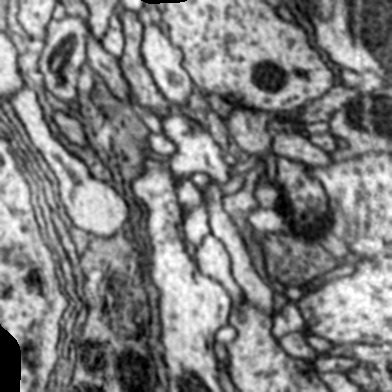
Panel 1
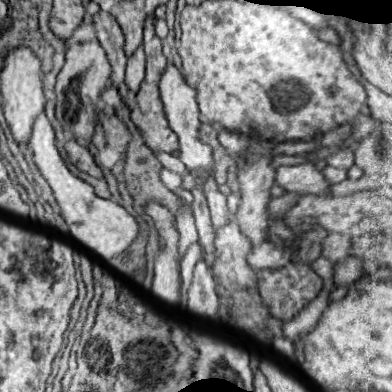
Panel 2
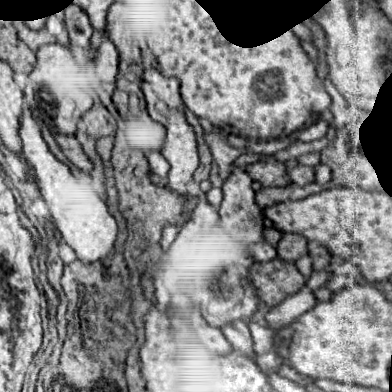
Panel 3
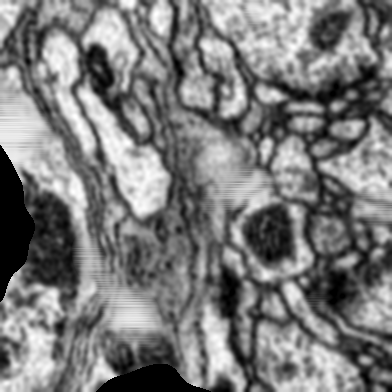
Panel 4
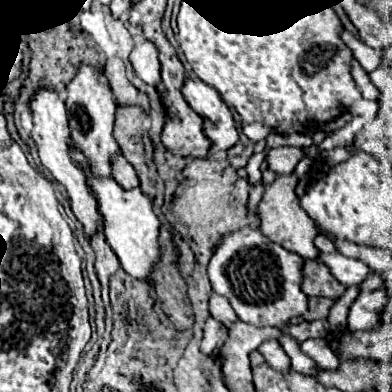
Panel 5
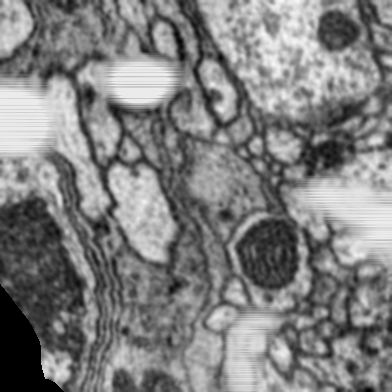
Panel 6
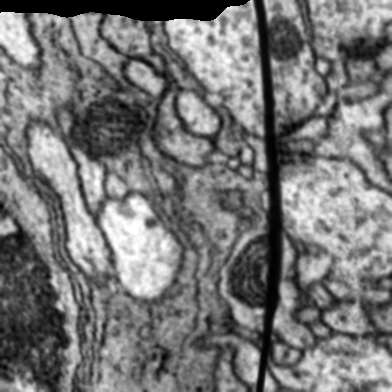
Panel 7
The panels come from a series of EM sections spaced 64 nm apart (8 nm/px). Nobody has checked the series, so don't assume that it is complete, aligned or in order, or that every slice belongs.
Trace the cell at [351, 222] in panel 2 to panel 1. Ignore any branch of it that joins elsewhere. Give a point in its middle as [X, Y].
[378, 193]

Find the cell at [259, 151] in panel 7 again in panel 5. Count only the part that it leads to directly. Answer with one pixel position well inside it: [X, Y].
[282, 160]

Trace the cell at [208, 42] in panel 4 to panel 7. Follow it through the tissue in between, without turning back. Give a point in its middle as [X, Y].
[203, 122]

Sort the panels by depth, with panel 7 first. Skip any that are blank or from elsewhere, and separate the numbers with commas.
7, 6, 5, 4, 3, 2, 1

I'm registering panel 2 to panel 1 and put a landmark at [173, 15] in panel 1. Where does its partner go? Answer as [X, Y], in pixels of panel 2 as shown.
[190, 45]

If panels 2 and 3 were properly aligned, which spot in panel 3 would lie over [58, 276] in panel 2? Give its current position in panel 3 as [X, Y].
[18, 301]

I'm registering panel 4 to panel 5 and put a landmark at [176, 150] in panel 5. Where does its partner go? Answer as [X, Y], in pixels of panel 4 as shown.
[192, 108]

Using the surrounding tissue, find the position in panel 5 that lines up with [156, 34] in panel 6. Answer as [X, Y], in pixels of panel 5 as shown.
[146, 62]

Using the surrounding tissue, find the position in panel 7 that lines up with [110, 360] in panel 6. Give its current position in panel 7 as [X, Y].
[86, 388]

